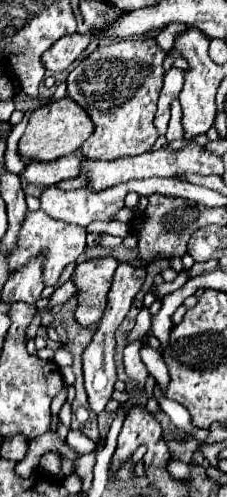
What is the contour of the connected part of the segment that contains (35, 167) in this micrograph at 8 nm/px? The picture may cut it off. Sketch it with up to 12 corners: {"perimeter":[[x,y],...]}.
{"perimeter":[[78,149],[48,163],[28,163],[24,179],[56,185],[82,173],[86,155]]}

